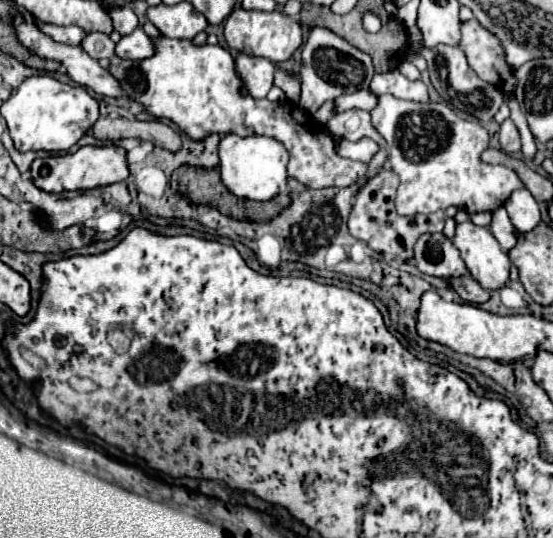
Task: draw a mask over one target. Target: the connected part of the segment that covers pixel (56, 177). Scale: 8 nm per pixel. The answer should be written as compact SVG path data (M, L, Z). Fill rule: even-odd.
M102 145L102 147L80 147L76 153L66 153L66 155L52 155L46 159L36 159L30 167L34 185L50 191L50 193L60 193L60 191L76 191L76 189L96 189L104 185L112 185L118 181L124 181L128 177L128 167L126 167L126 151L116 145Z

